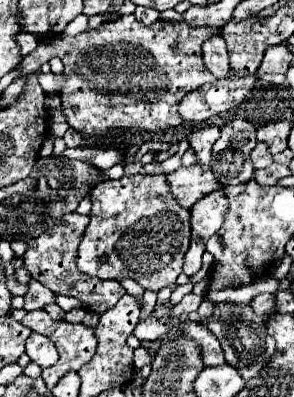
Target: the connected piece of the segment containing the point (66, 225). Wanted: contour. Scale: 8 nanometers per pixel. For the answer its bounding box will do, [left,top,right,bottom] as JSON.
[23,213,126,313]

